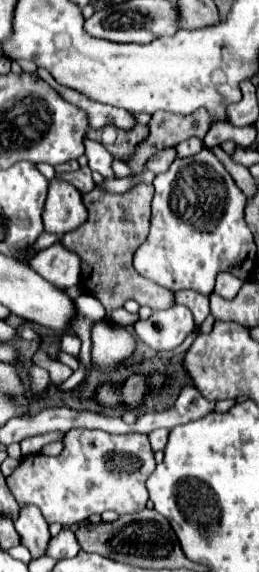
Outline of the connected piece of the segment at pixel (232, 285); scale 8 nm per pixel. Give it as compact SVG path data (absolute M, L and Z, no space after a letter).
M222 271L222 273L216 275L216 289L214 289L214 291L216 291L220 297L224 297L224 299L234 299L236 293L240 291L240 287L242 287L242 281L240 281L236 275L232 275L232 273L228 273L228 271Z

